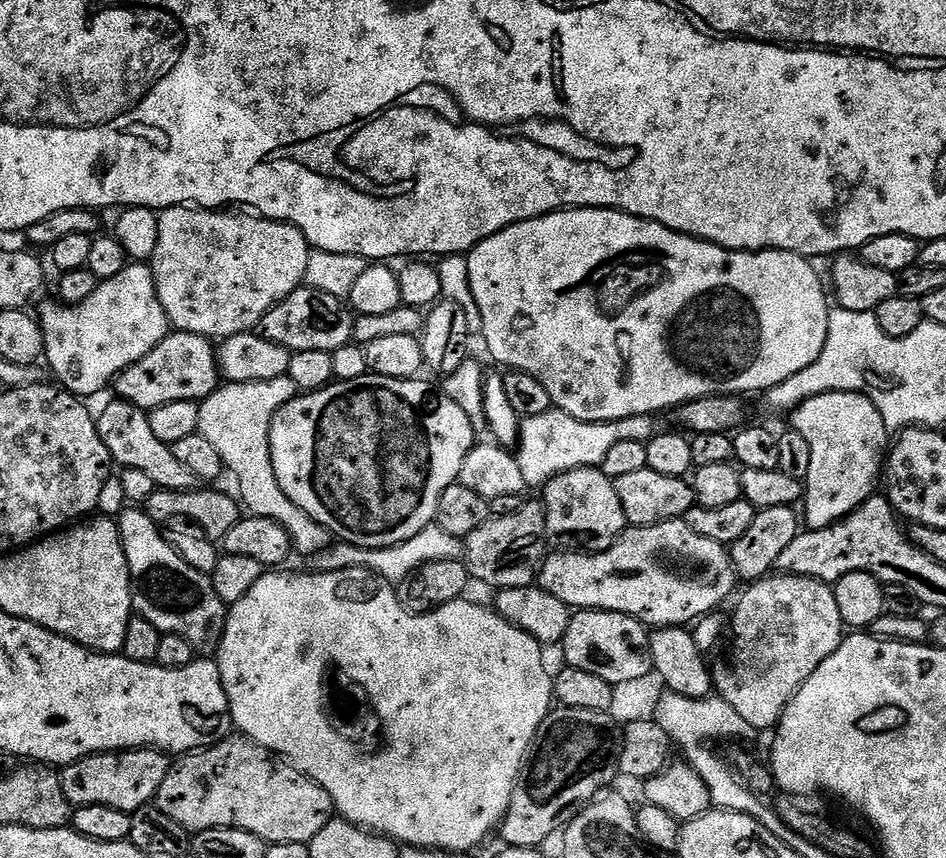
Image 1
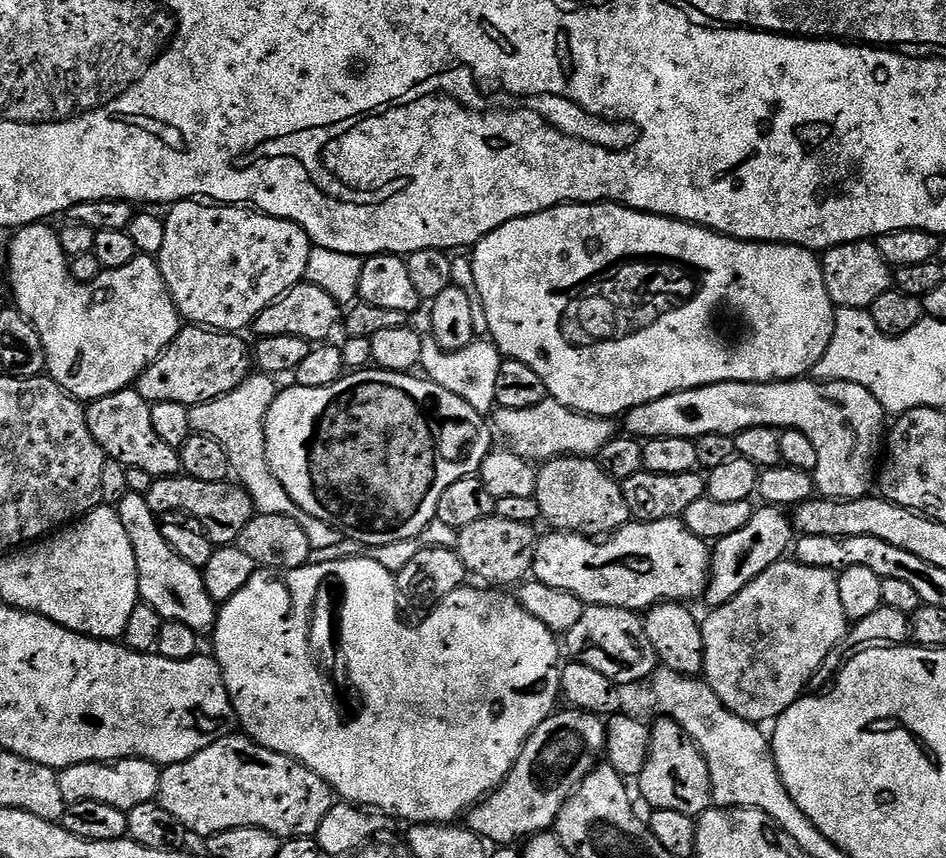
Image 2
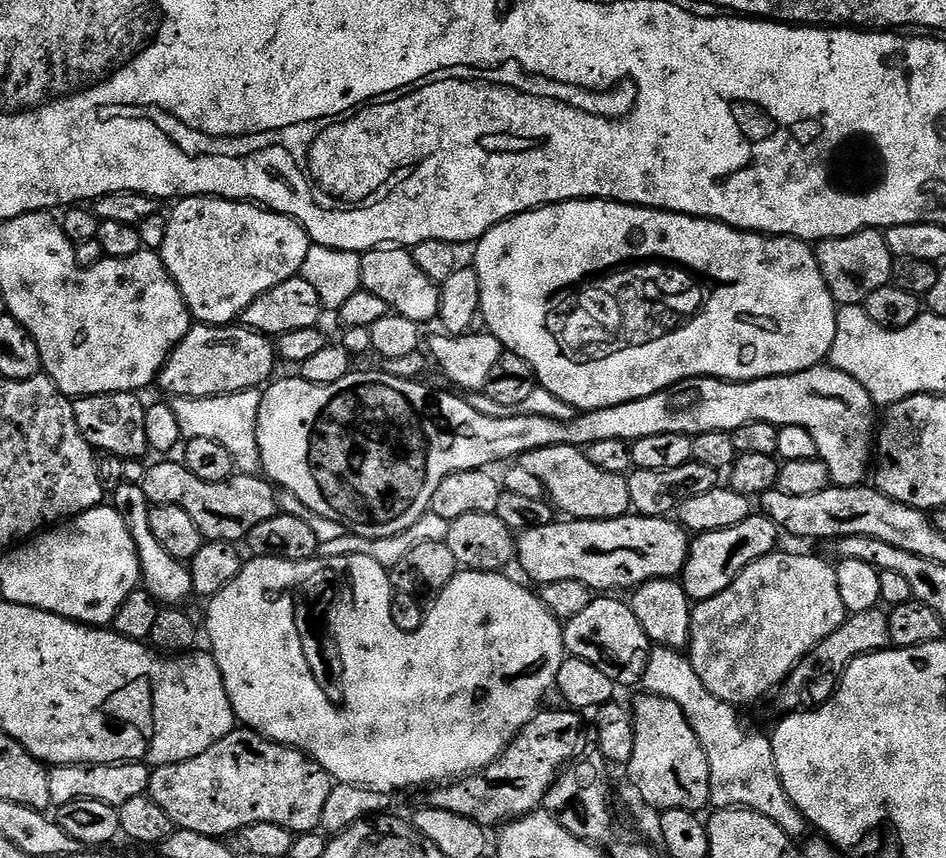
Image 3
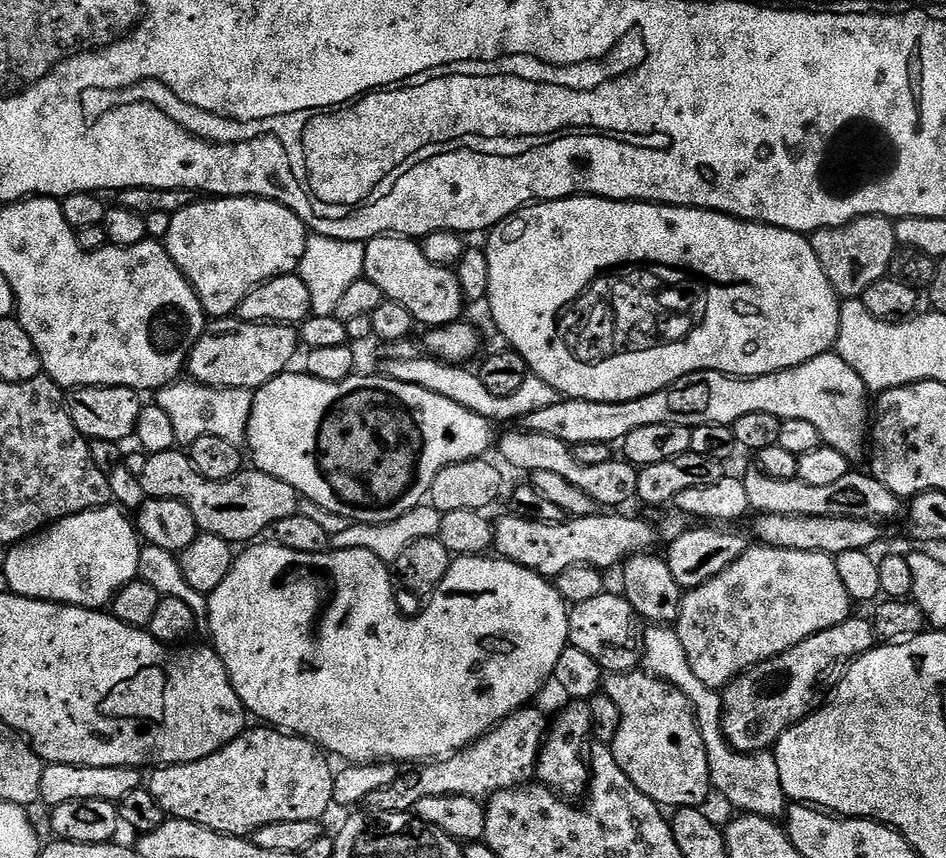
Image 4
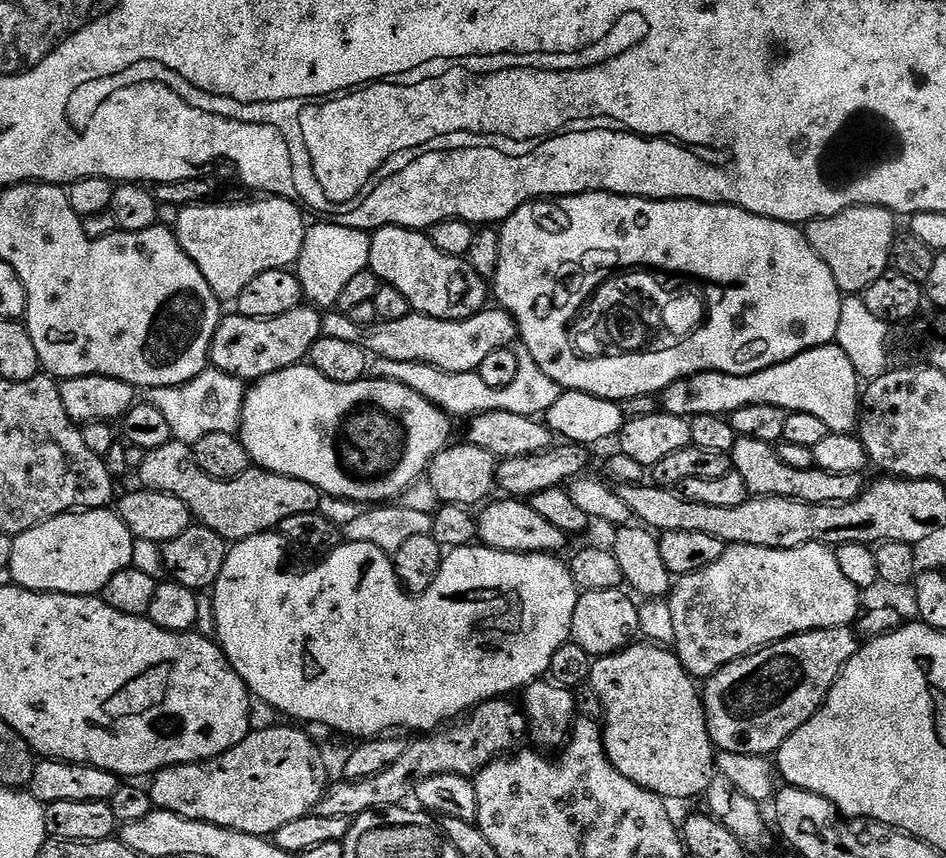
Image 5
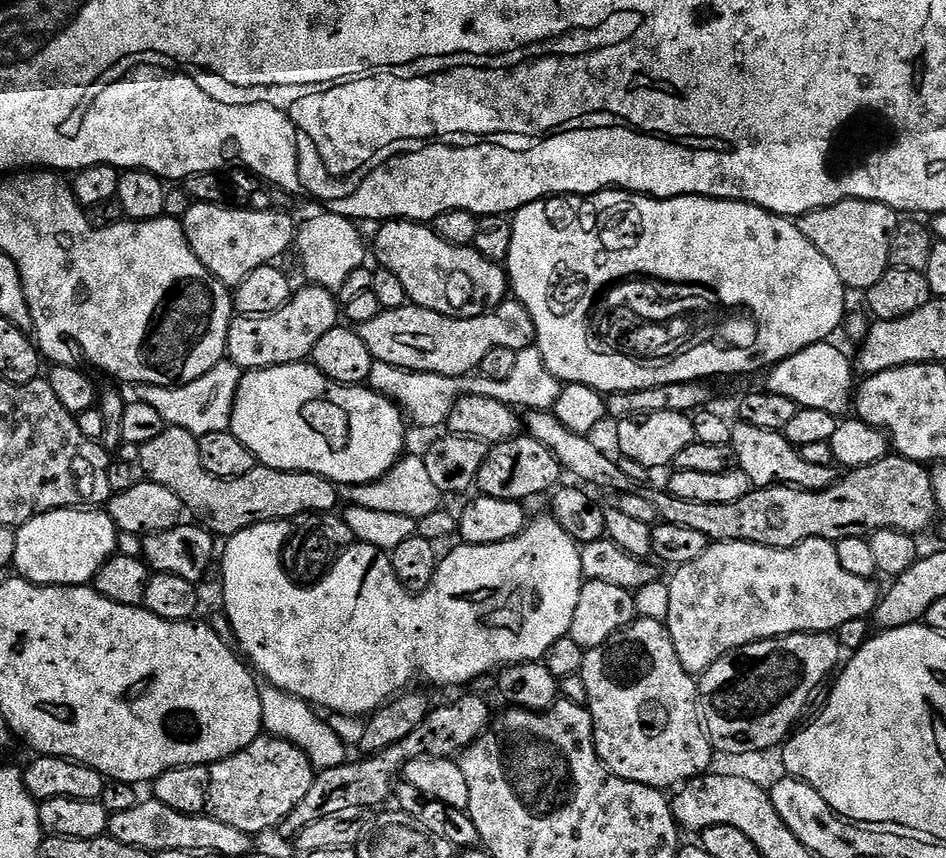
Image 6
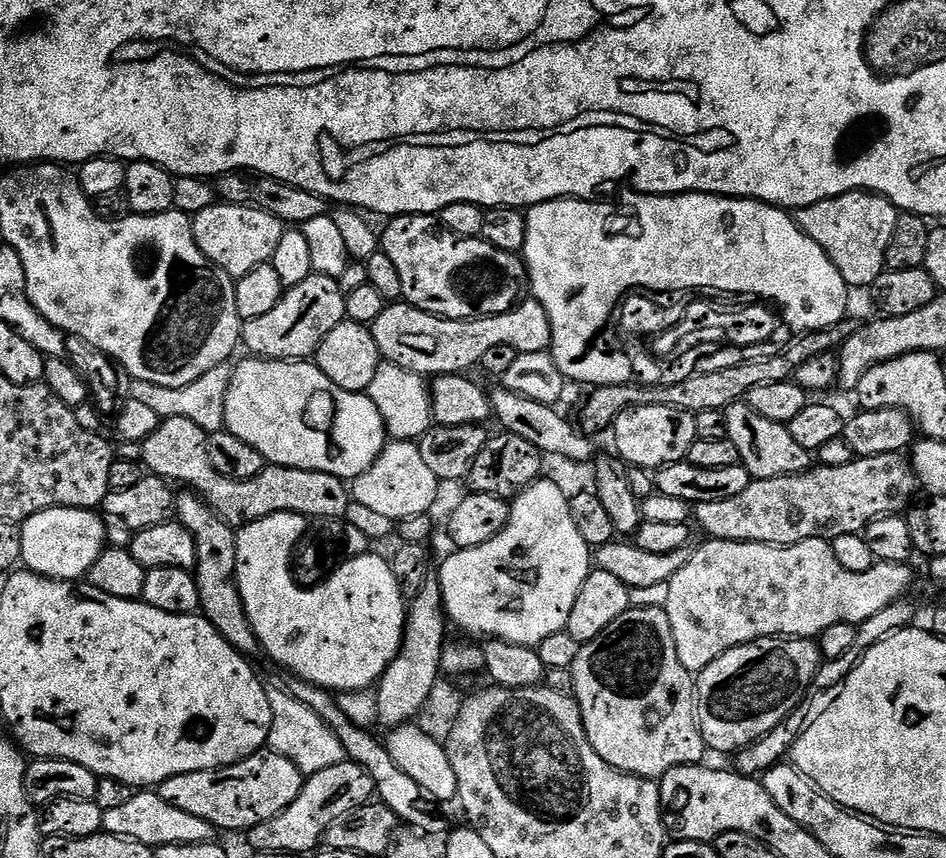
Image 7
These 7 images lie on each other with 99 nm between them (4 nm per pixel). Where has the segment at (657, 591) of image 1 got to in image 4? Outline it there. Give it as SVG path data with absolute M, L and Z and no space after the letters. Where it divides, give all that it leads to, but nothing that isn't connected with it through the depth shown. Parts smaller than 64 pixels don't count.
M505 514L500 521L496 520L494 548L503 559L514 562L523 568L534 570L539 576L554 578L562 574L570 566L585 564L591 568L607 570L615 566L623 565L629 556L639 556L647 553L648 548L656 540L656 532L644 520L635 520L632 516L620 516L624 514L597 514L595 516L577 516L565 519L563 524L543 524L542 522L530 522L526 518L518 518L511 514Z

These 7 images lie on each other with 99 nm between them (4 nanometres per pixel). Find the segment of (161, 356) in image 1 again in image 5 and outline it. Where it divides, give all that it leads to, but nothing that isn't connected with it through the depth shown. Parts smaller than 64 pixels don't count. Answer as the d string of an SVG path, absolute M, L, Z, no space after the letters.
M301 306L290 310L290 314L282 314L278 318L270 318L269 320L246 318L235 314L225 315L221 319L218 330L214 334L214 342L208 351L211 367L220 372L225 372L227 376L233 376L245 382L255 382L274 374L278 370L307 361L309 350L322 335L320 331L321 319L321 313L312 306Z

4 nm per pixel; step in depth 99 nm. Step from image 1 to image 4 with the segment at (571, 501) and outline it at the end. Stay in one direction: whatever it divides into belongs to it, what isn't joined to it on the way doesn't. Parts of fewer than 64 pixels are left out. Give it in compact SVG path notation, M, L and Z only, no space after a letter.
M508 432L499 437L500 456L512 468L531 474L538 470L550 470L550 474L558 474L566 478L573 486L578 486L582 494L586 494L597 506L604 510L620 510L623 504L633 503L638 490L638 469L623 458L614 458L610 462L602 462L598 466L582 466L578 458L574 458L572 448L558 438L550 438L550 434L537 432Z

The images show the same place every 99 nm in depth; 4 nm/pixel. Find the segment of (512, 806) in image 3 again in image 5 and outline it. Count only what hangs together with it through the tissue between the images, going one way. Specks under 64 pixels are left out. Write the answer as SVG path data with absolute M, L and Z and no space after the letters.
M508 698L487 700L480 707L473 708L459 722L453 723L451 726L445 726L431 734L425 735L423 738L413 739L416 741L413 744L409 743L405 747L402 758L398 758L398 762L394 762L394 766L390 766L384 772L379 772L377 776L371 776L365 780L358 781L341 779L339 781L340 784L333 783L328 791L325 792L320 805L316 807L315 815L322 818L342 818L343 816L355 818L361 816L364 812L387 810L403 805L407 801L404 799L407 796L409 799L415 793L417 786L422 782L426 782L432 776L476 777L487 764L493 764L495 760L515 753L523 745L520 743L526 740L528 736L528 720L524 717L523 711L517 705L515 708L511 704L512 702Z

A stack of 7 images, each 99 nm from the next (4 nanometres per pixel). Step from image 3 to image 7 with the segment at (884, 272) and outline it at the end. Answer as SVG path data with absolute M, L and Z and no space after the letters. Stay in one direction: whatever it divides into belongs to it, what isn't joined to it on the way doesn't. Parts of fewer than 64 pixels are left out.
M847 192L834 198L826 198L822 202L814 202L814 206L795 209L794 219L796 224L834 262L838 274L848 284L849 289L867 289L875 282L886 270L884 259L886 258L886 246L890 246L890 234L894 234L894 222L896 221L898 210L885 196L878 196L875 192Z

